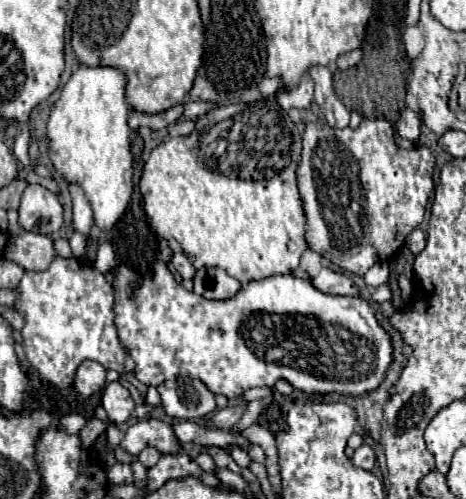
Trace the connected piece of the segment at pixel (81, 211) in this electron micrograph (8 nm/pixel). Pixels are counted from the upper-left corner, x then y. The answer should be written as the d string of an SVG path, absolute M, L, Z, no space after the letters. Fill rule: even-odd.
M69 185L69 193L73 199L73 225L75 231L79 231L81 235L85 235L89 239L89 231L91 231L91 207L87 205L87 199L83 197L83 193L79 193L79 189L71 189Z

